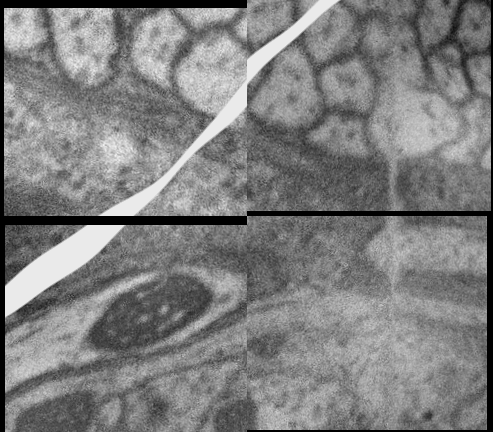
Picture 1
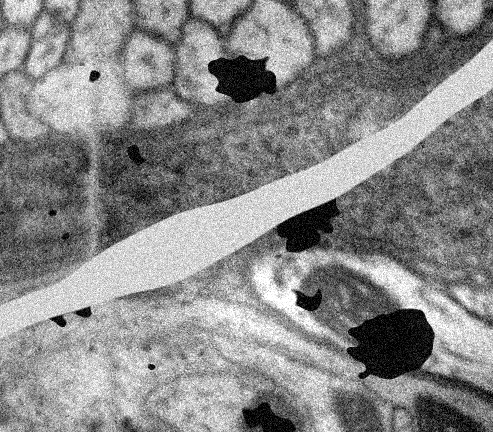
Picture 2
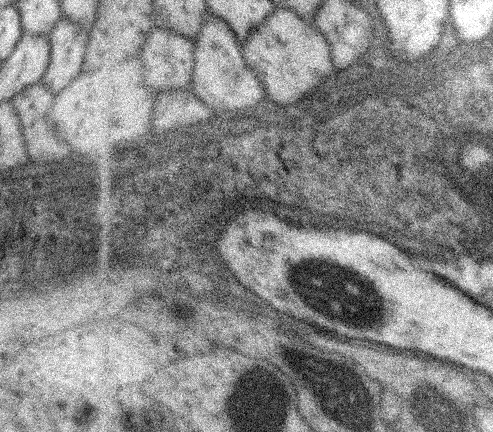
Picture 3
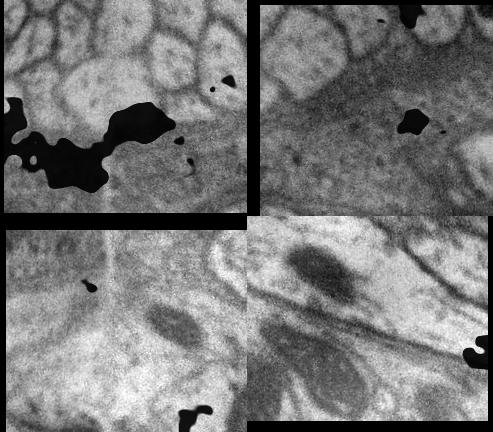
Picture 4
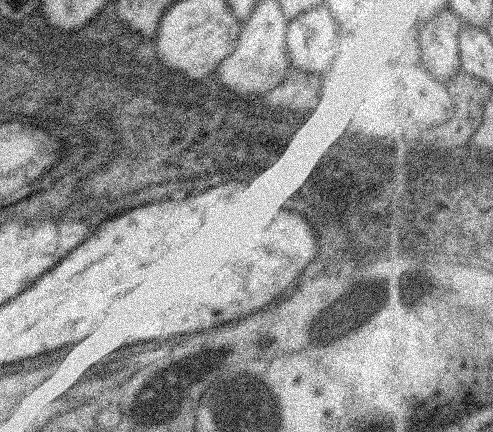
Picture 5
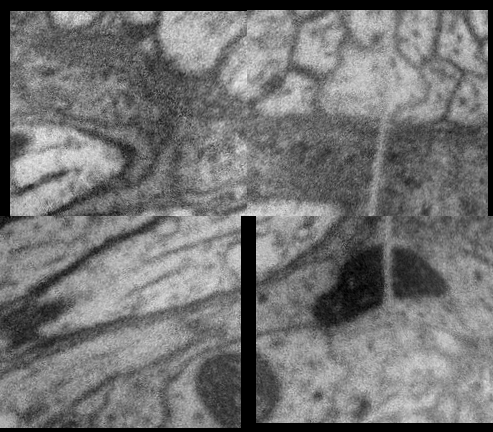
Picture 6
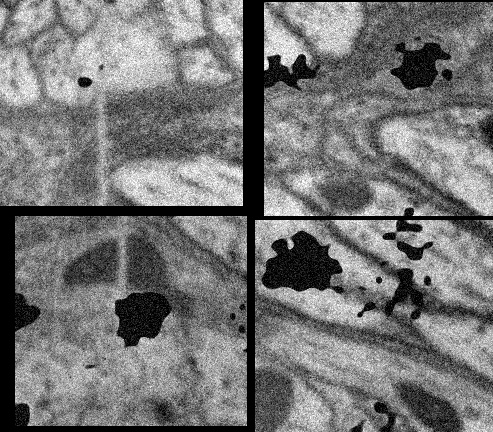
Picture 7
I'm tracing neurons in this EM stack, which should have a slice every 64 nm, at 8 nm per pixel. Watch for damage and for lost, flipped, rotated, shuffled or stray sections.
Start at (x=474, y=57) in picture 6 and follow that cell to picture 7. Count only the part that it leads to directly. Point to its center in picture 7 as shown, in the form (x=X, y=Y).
(x=36, y=12)

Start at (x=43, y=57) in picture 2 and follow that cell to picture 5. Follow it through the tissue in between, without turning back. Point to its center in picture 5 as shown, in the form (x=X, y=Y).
(x=438, y=40)

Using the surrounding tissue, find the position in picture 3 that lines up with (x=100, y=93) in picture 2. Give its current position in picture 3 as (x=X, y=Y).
(x=112, y=110)

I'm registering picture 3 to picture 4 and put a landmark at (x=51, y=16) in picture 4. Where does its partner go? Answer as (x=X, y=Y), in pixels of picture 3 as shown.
(x=48, y=28)

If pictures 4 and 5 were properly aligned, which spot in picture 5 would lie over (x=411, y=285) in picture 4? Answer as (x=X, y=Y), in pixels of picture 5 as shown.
(x=63, y=286)

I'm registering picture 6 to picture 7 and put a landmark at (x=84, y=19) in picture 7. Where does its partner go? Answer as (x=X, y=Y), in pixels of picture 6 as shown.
(x=407, y=43)

